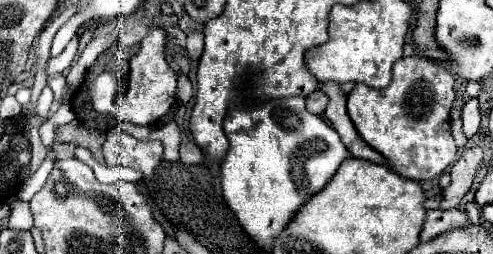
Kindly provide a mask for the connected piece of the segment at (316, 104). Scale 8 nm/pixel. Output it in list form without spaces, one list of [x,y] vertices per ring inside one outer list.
[[[316,90],[316,92],[312,92],[312,94],[306,98],[306,108],[308,108],[308,112],[312,112],[312,114],[322,116],[324,110],[326,110],[326,106],[328,106],[328,96],[326,96],[322,90]]]

